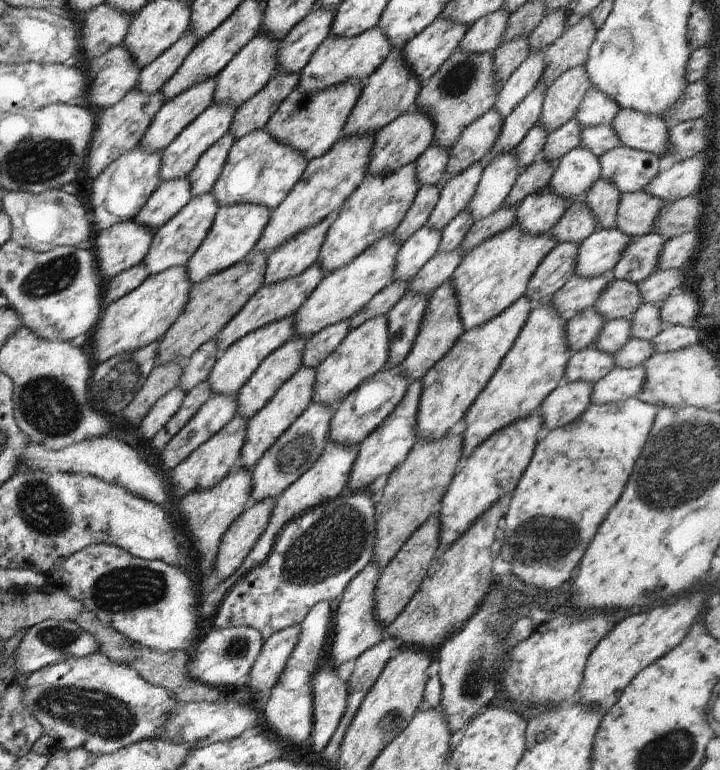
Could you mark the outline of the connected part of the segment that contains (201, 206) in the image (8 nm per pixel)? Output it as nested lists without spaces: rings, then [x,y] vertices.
[[[211,192],[192,197],[178,214],[175,214],[164,226],[154,232],[148,254],[141,262],[149,276],[160,274],[172,267],[184,267],[206,238],[206,233],[210,230],[219,208]]]

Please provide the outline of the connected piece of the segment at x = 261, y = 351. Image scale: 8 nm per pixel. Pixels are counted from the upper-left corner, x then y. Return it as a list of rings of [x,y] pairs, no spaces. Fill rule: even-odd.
[[[293,315],[263,326],[227,348],[214,363],[207,381],[216,395],[237,395],[244,383],[256,372],[260,363],[293,336]]]

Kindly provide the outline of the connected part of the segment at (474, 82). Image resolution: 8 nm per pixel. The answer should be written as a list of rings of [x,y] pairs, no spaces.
[[[456,50],[440,68],[421,85],[415,104],[433,121],[432,145],[450,149],[460,138],[461,132],[477,118],[493,108],[499,85],[493,77],[493,54],[465,53]]]

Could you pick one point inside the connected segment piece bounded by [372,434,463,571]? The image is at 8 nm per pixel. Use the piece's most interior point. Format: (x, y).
(413, 491)

